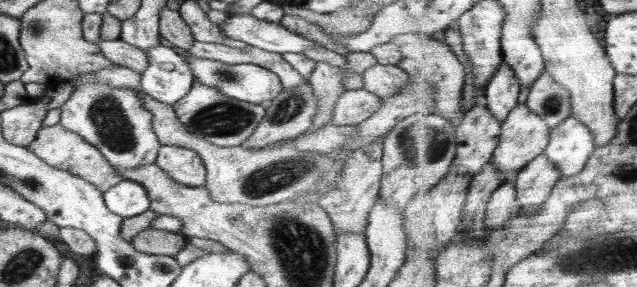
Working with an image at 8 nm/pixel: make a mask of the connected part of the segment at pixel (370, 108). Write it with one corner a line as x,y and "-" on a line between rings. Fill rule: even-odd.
365,88
344,90
337,99
331,123
355,127
360,122
367,120
367,117
375,114
381,105
382,98

